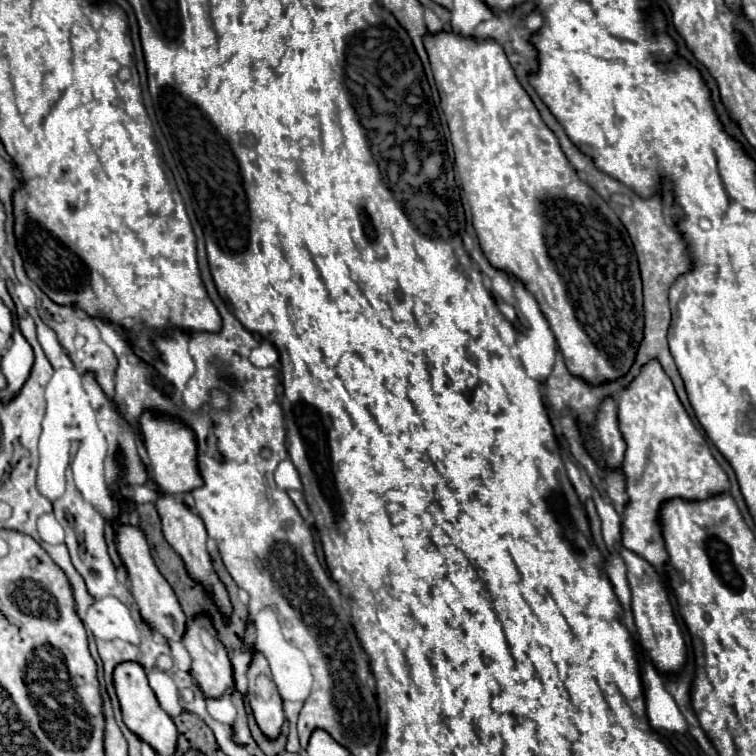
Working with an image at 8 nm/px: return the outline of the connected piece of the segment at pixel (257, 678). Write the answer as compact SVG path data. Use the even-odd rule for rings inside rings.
M261 654L253 656L247 678L249 678L247 700L251 704L255 722L269 740L275 740L281 734L285 716L283 716L281 696L279 696L277 686L271 678L265 656L261 656Z

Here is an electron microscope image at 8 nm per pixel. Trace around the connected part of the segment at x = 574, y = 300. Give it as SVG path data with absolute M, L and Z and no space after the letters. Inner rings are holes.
M439 32L439 34L427 34L425 36L425 48L431 60L431 70L435 76L435 84L441 96L441 106L447 118L447 126L451 132L451 144L455 150L455 166L459 170L461 178L461 188L467 196L467 202L473 212L473 228L479 238L479 246L489 260L489 264L507 276L515 278L517 282L525 284L525 288L533 294L537 300L543 316L549 322L551 332L555 334L555 340L559 344L559 350L565 358L565 366L573 376L581 376L587 384L605 384L611 380L617 380L629 372L629 368L635 362L637 348L643 340L643 288L641 288L641 278L639 278L639 268L637 268L637 256L631 244L629 234L625 232L621 220L617 214L605 204L601 196L593 188L589 188L585 182L579 180L575 168L569 164L565 154L561 152L561 146L557 144L557 136L549 132L545 122L541 120L535 104L529 100L529 94L523 90L519 80L515 78L515 72L503 52L503 48L495 40L475 40L475 38L463 38L455 32Z

